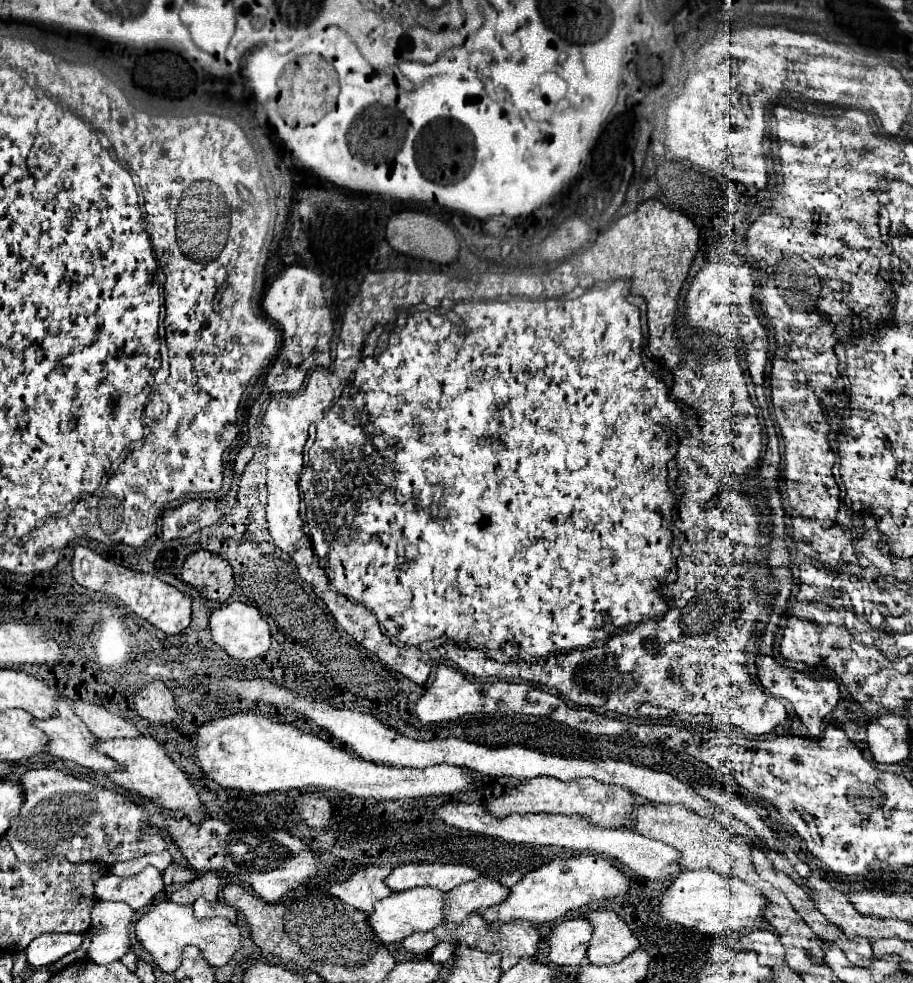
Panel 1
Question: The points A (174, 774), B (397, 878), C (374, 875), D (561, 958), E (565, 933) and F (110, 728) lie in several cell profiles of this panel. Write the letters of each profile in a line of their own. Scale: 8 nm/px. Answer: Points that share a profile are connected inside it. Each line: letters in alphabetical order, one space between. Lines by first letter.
A
B
C
D E
F

